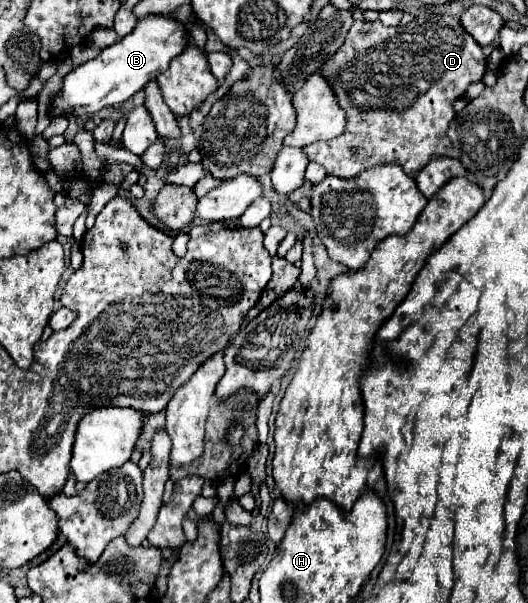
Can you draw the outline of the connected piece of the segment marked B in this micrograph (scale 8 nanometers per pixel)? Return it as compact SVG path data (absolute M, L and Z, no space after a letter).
M147 16L139 20L131 34L117 40L113 46L107 46L97 58L83 62L63 78L61 92L51 104L51 120L55 122L59 118L93 116L105 106L123 104L149 80L165 72L165 68L169 68L169 62L183 52L187 42L189 36L183 24L179 24L175 18Z

